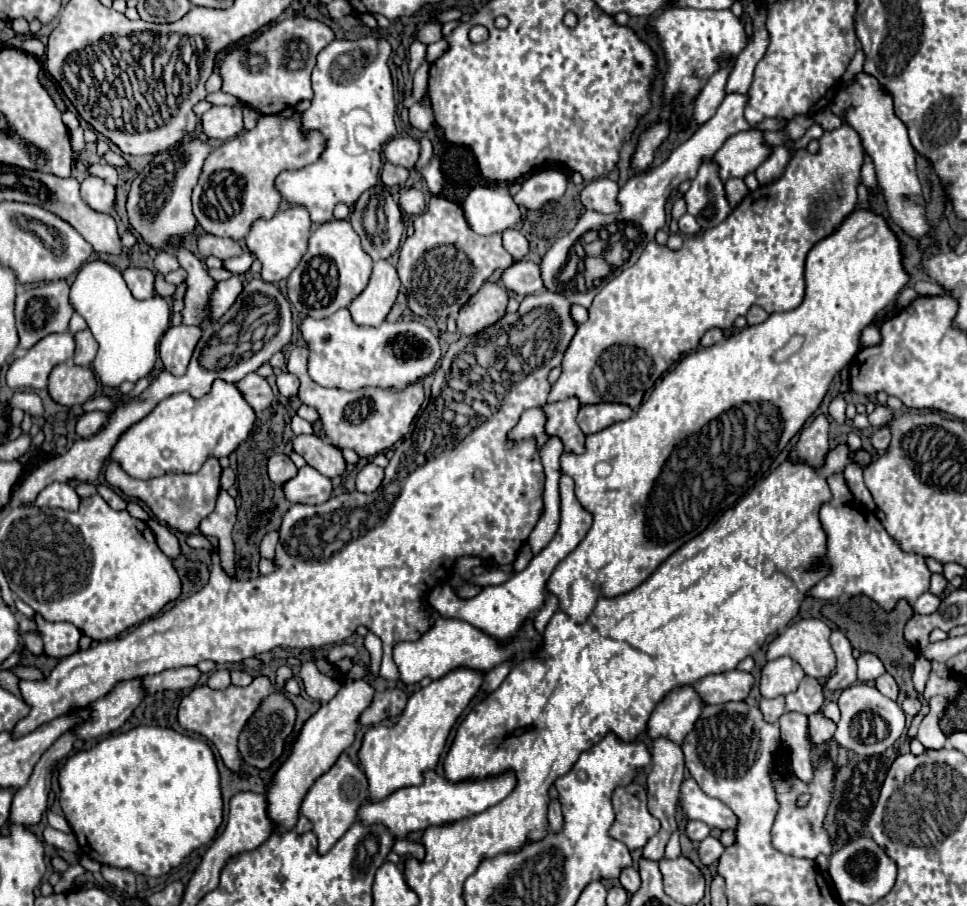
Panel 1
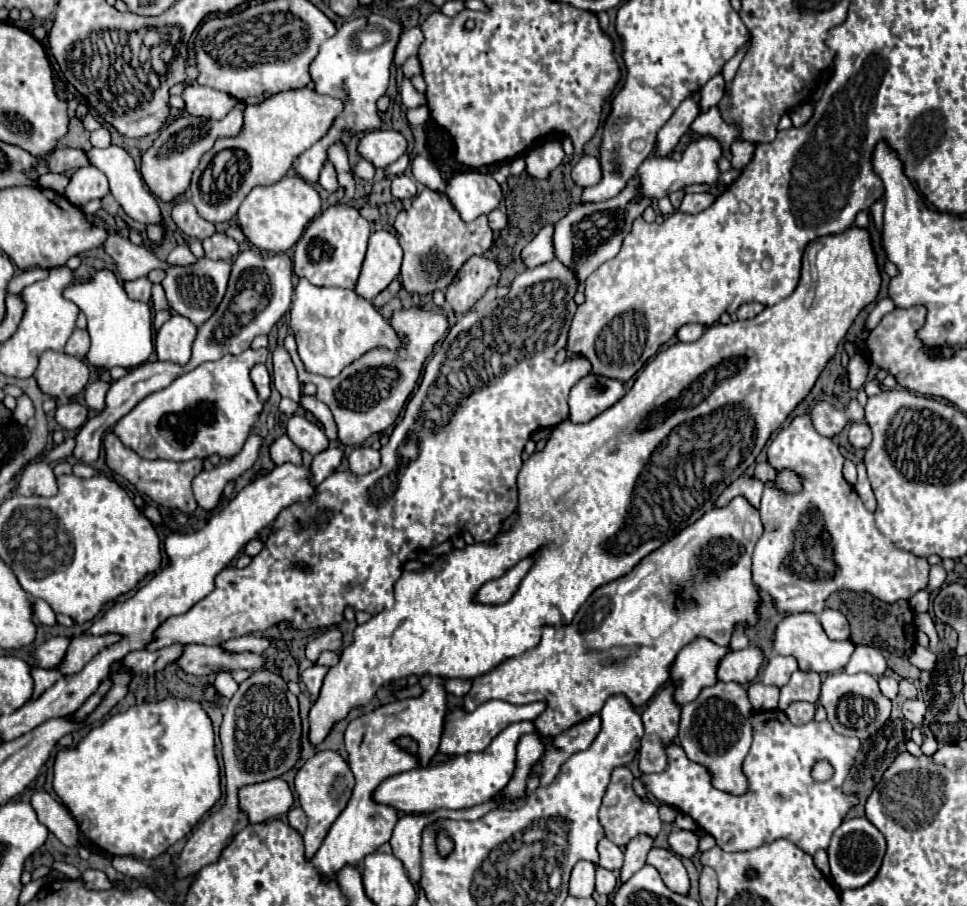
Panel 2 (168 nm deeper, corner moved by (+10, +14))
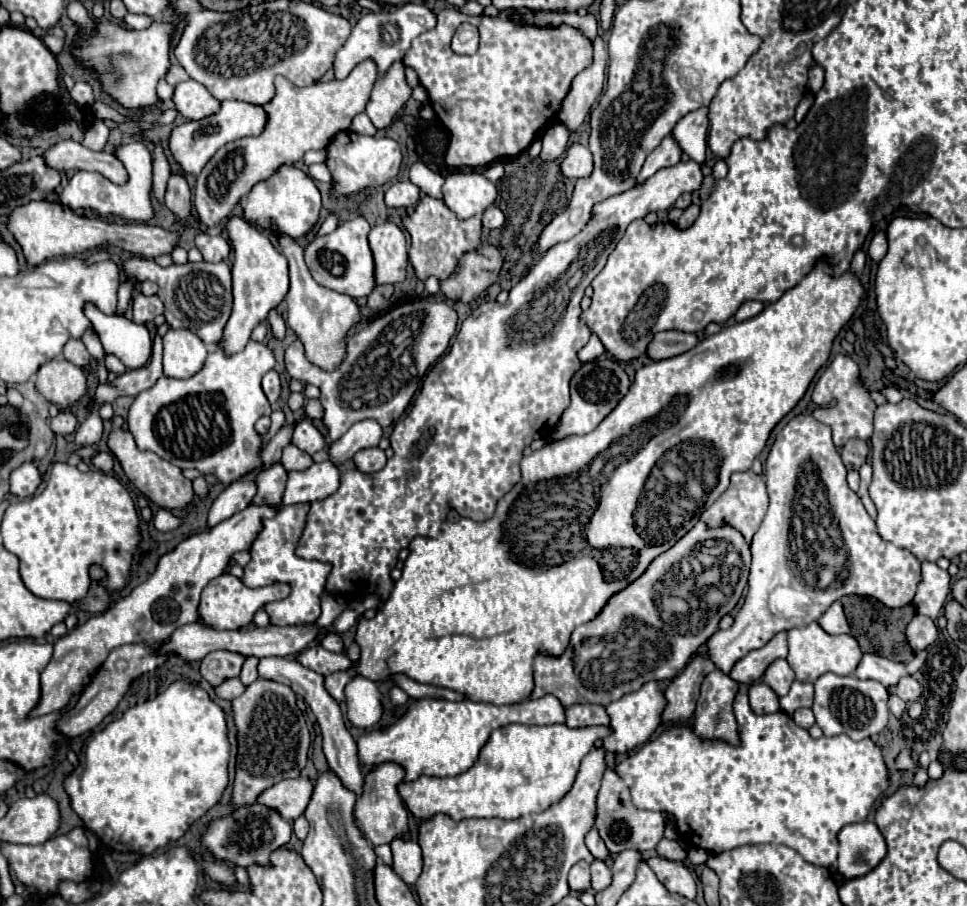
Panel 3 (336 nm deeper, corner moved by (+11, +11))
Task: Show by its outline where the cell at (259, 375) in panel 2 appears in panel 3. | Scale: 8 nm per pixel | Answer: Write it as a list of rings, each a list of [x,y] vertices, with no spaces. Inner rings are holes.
[[[271,369],[271,371],[265,373],[265,377],[263,377],[263,391],[265,391],[265,395],[267,395],[267,399],[269,399],[271,403],[277,401],[279,393],[281,393],[281,383],[279,383],[277,371]]]

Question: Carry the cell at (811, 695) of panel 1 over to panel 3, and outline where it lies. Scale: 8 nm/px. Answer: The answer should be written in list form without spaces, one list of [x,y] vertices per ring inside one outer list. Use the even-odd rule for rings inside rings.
[[[793,681],[791,691],[779,699],[781,703],[781,711],[793,715],[795,709],[799,707],[811,707],[813,705],[813,683],[801,683],[801,681]]]

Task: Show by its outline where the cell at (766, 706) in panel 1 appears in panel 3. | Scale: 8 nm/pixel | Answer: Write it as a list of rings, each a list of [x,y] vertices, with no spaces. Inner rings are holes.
[[[753,683],[749,689],[749,703],[751,709],[761,715],[761,713],[777,713],[779,711],[779,697],[777,693],[765,685],[765,683]]]

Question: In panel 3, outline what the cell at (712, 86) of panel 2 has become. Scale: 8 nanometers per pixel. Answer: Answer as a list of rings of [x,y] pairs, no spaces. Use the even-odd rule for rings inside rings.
[[[707,107],[687,113],[673,129],[673,137],[677,139],[681,151],[685,151],[697,163],[705,161],[707,129],[709,129],[709,109]]]

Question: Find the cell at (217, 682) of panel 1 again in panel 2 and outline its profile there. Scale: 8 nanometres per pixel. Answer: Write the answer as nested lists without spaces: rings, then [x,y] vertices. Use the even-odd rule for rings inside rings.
[[[220,672],[220,674],[216,676],[214,688],[216,688],[216,692],[222,694],[224,698],[232,698],[232,696],[236,694],[236,690],[238,690],[238,684],[236,684],[236,680],[230,676],[230,672]]]

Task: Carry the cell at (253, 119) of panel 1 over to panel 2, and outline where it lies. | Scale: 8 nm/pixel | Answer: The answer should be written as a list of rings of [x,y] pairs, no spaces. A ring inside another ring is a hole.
[[[236,104],[222,120],[210,120],[210,118],[176,118],[168,126],[160,130],[160,136],[154,140],[152,148],[144,152],[142,156],[142,176],[144,182],[148,184],[150,192],[156,194],[160,200],[170,202],[176,196],[184,194],[190,186],[192,172],[198,168],[200,158],[214,146],[218,138],[230,138],[238,136],[242,132],[242,122],[244,122],[244,104]]]

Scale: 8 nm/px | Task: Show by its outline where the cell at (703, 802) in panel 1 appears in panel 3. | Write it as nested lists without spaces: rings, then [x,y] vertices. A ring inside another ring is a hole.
[[[743,693],[735,697],[735,717],[741,747],[731,747],[723,741],[701,741],[689,727],[673,725],[621,761],[615,771],[627,783],[633,803],[639,809],[675,815],[679,835],[709,853],[743,845],[777,843],[793,847],[807,863],[821,867],[835,863],[839,851],[837,831],[843,825],[863,821],[873,801],[889,785],[881,749],[871,739],[851,741],[845,735],[813,739],[807,729],[797,727],[783,711],[771,715],[753,713]]]

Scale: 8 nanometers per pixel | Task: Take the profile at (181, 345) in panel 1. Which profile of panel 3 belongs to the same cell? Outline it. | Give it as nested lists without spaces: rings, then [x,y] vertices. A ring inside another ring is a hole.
[[[169,329],[163,337],[163,373],[187,379],[195,375],[207,357],[205,343],[189,329]]]

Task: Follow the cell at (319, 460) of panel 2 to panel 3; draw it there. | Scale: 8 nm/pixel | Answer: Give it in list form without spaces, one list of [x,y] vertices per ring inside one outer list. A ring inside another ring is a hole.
[[[373,419],[359,421],[341,439],[337,439],[329,445],[329,449],[327,449],[329,461],[333,465],[341,465],[347,459],[351,459],[357,451],[367,449],[367,447],[377,447],[381,441],[381,435],[383,435],[383,429],[377,421],[373,421]]]

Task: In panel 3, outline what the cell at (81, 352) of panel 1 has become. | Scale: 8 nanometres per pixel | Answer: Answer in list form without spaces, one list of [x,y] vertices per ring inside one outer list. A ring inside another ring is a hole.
[[[69,339],[63,347],[63,357],[77,367],[85,367],[91,361],[91,355],[81,339]]]

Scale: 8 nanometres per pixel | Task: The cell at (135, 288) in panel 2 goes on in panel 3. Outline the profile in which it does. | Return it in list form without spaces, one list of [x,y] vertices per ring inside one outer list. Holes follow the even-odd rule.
[[[135,291],[133,295],[133,321],[137,323],[147,323],[153,321],[155,315],[163,313],[163,303],[157,295],[143,295],[141,291]]]

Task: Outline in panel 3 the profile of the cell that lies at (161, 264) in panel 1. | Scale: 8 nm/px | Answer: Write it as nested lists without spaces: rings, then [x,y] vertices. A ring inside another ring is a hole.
[[[155,147],[155,153],[153,153],[153,197],[159,205],[163,203],[169,177],[171,177],[171,167],[163,155],[163,149]]]

